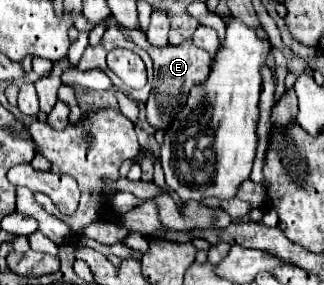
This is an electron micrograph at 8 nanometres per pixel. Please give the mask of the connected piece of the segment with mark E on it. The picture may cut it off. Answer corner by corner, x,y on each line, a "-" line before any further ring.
120,27
126,37
130,37
138,47
146,49
148,55
152,57
154,63
154,83
152,83
152,91
150,97
146,101
146,121
154,127
154,129
168,129
170,123
176,119
176,115
180,113
180,109
186,103
186,97
190,93
190,89
194,85
200,85
208,79
210,75
210,67
212,67
212,59
208,53
204,53
202,49
196,49
196,45
192,45
192,41
184,41
176,47
168,45
168,47
154,47
148,43
148,39
140,33
140,31
128,31
124,27

